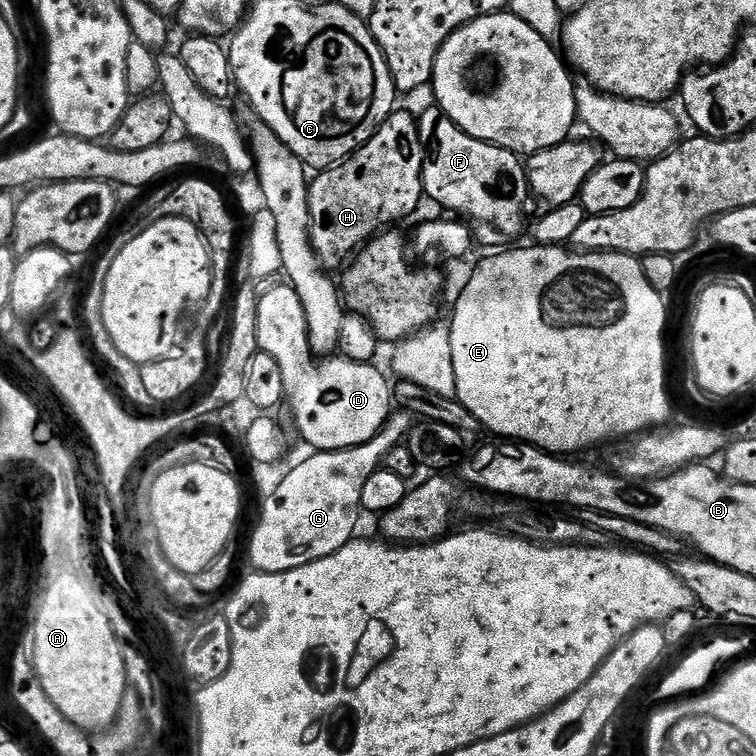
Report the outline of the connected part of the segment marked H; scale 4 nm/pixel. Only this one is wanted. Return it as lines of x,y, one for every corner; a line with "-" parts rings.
393,111
391,116
387,116
379,130
353,156
348,157
343,164
333,164
331,168
323,169
317,175
320,177
317,180
315,177
308,185
312,245
316,257
325,269
339,269
373,236
385,231
389,226
396,226
399,220
406,219
419,206
420,200
425,199
422,170
426,151
424,142
420,139
420,126
415,115
400,111

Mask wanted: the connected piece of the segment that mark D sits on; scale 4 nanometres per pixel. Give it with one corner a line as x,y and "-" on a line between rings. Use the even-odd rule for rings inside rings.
281,282
277,288
272,288
268,293
263,293
258,302
258,342
260,343
260,351
270,354
270,358
274,358
274,362
278,362
278,366
282,366
282,382
284,383
284,394
288,406
292,406
294,416
296,418
296,428
300,431
300,436
306,443
312,447
312,450
319,450
322,452
343,452
346,448
356,448
359,444
370,442
377,436
382,429
384,423
387,422
388,417
394,411
394,388
388,380
375,367
375,363
369,362
367,364
359,364
353,360
346,360
343,358
324,358
321,364
316,364
317,357
312,351
312,347
308,345
308,327
306,326
306,314
302,314
302,302
298,302
298,294
287,283

